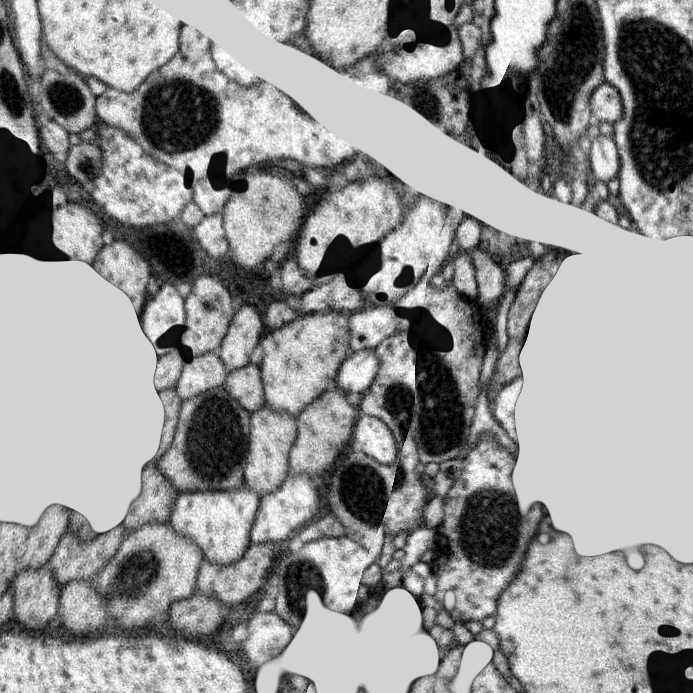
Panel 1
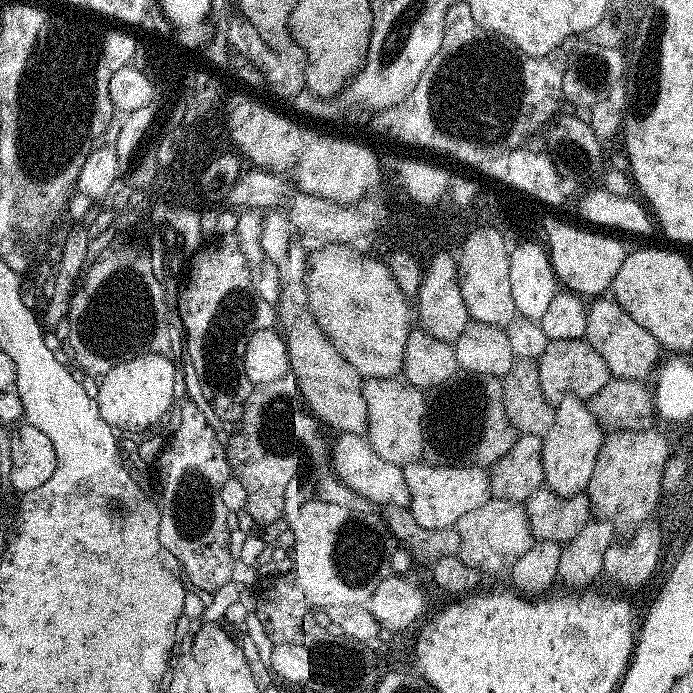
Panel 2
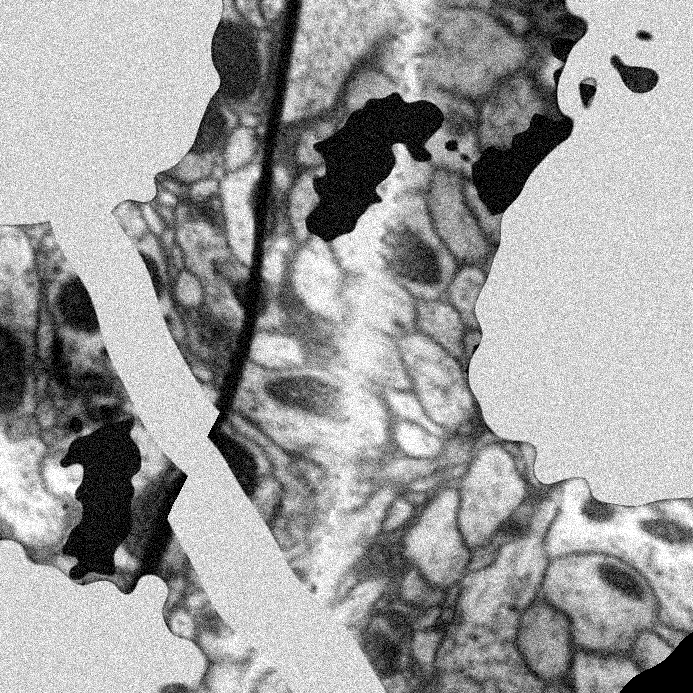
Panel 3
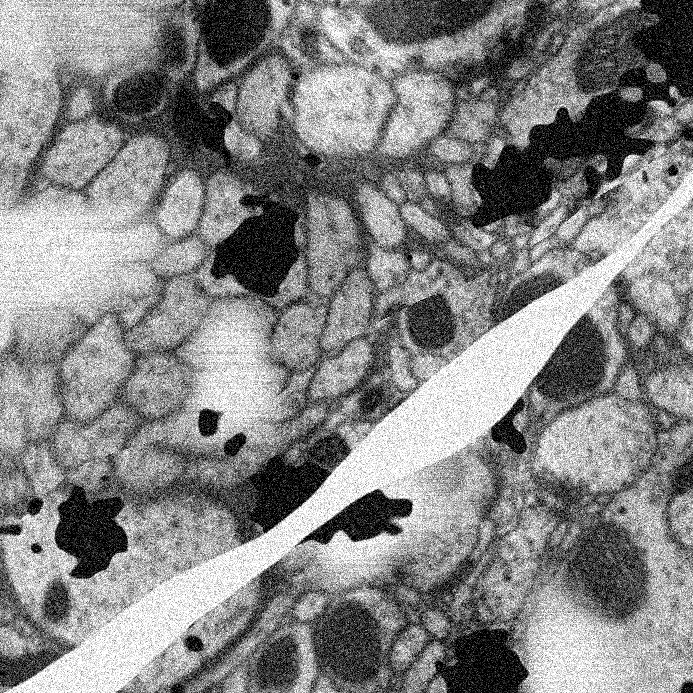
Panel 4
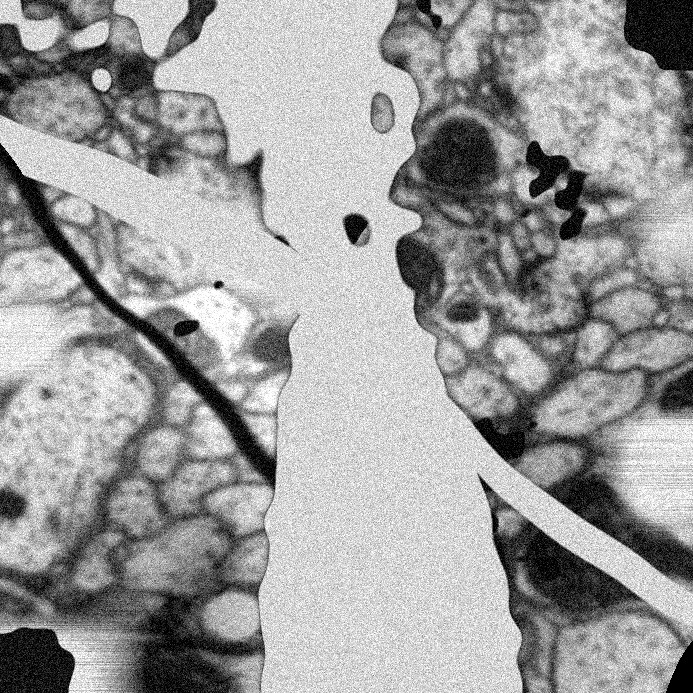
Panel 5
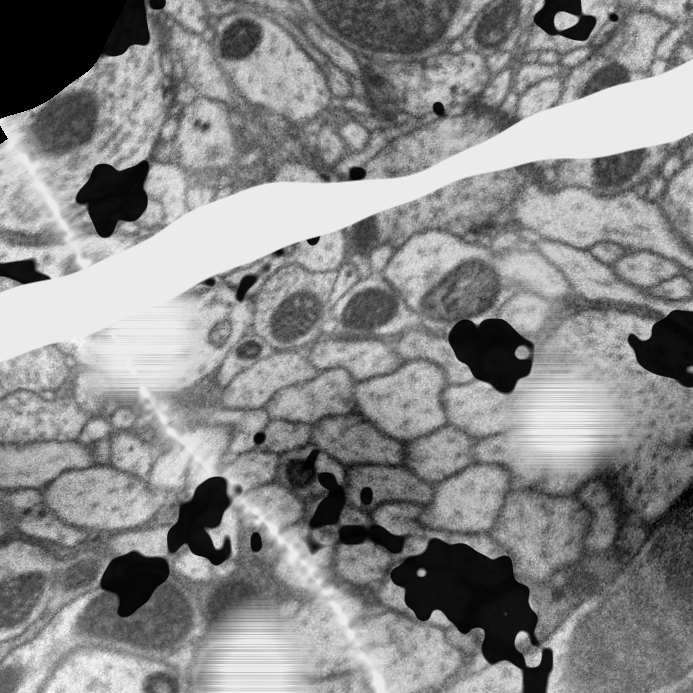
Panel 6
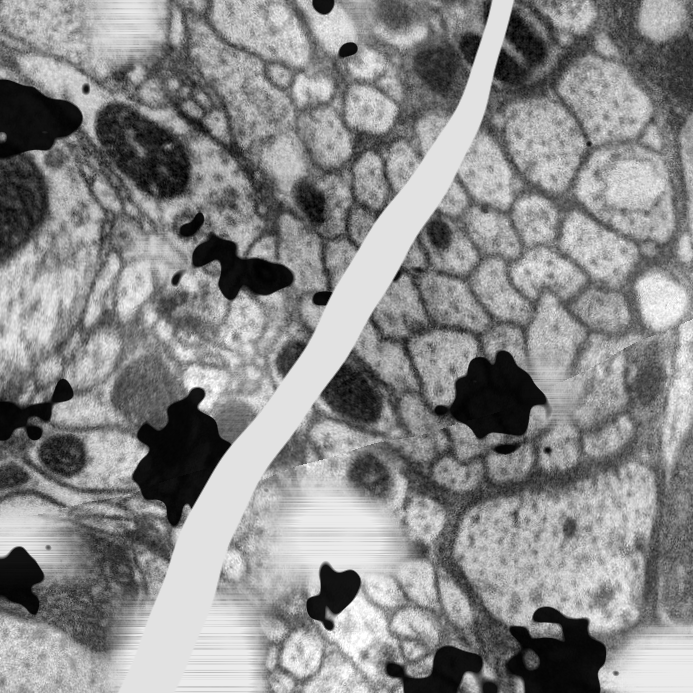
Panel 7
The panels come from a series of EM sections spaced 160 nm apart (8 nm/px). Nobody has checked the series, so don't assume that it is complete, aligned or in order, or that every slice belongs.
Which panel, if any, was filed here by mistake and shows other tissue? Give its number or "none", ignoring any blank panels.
none

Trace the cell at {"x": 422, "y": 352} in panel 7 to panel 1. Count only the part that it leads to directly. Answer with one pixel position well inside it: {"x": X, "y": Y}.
{"x": 220, "y": 525}

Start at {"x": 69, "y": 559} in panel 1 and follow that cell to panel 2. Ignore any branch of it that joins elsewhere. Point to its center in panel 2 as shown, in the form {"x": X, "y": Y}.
{"x": 549, "y": 520}

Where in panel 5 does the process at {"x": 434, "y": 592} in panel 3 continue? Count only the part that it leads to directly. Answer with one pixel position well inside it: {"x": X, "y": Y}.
{"x": 630, "y": 310}

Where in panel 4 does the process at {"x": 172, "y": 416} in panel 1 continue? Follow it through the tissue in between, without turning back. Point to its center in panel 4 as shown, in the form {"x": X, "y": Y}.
{"x": 186, "y": 302}

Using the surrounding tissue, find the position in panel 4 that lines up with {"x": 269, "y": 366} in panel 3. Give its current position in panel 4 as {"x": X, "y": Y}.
{"x": 431, "y": 358}

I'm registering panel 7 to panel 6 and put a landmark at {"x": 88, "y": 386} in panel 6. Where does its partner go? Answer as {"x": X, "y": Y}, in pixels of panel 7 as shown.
{"x": 158, "y": 89}

